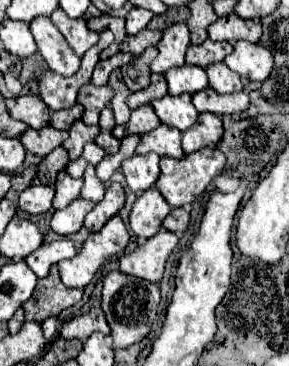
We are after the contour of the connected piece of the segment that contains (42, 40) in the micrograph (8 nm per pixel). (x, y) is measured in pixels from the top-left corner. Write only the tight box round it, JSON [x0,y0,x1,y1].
[31,16,81,78]

